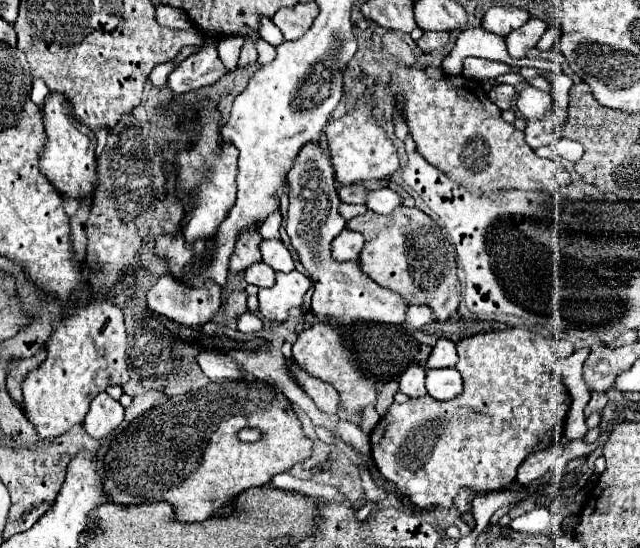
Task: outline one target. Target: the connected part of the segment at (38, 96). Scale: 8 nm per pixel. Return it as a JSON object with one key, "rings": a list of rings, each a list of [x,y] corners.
{"rings":[[[33,79],[33,91],[31,91],[31,99],[33,99],[33,103],[39,107],[39,109],[43,109],[43,101],[45,101],[45,97],[49,95],[49,89],[47,89],[47,85],[41,81],[41,79]]]}

